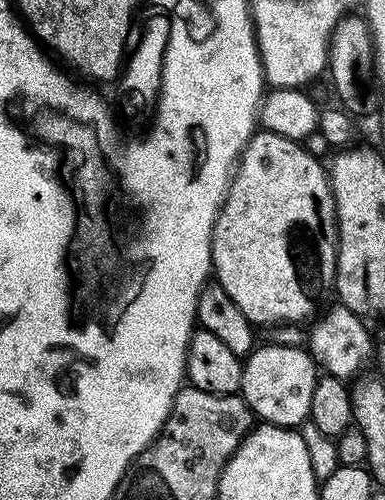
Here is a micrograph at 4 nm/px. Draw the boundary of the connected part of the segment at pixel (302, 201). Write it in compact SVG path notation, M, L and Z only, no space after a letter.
M266 130L252 132L233 169L231 184L227 187L227 196L223 200L223 205L219 208L219 213L213 226L213 234L211 235L211 266L214 279L225 290L225 294L229 294L229 298L233 298L233 302L237 302L237 307L241 309L241 314L245 314L245 318L249 318L251 324L256 326L262 326L262 324L267 324L266 326L299 324L300 322L310 321L316 315L315 307L327 295L329 297L332 295L335 287L338 253L339 221L335 218L335 195L331 189L331 177L324 161L318 156L309 154L298 140L290 140L281 134L273 134Z

